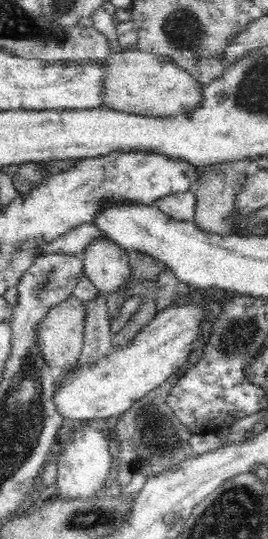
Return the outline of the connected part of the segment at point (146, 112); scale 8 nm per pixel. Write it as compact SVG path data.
M137 47L123 49L111 52L102 65L103 93L100 97L104 108L138 116L167 117L189 112L203 99L203 91L191 75L161 54Z

